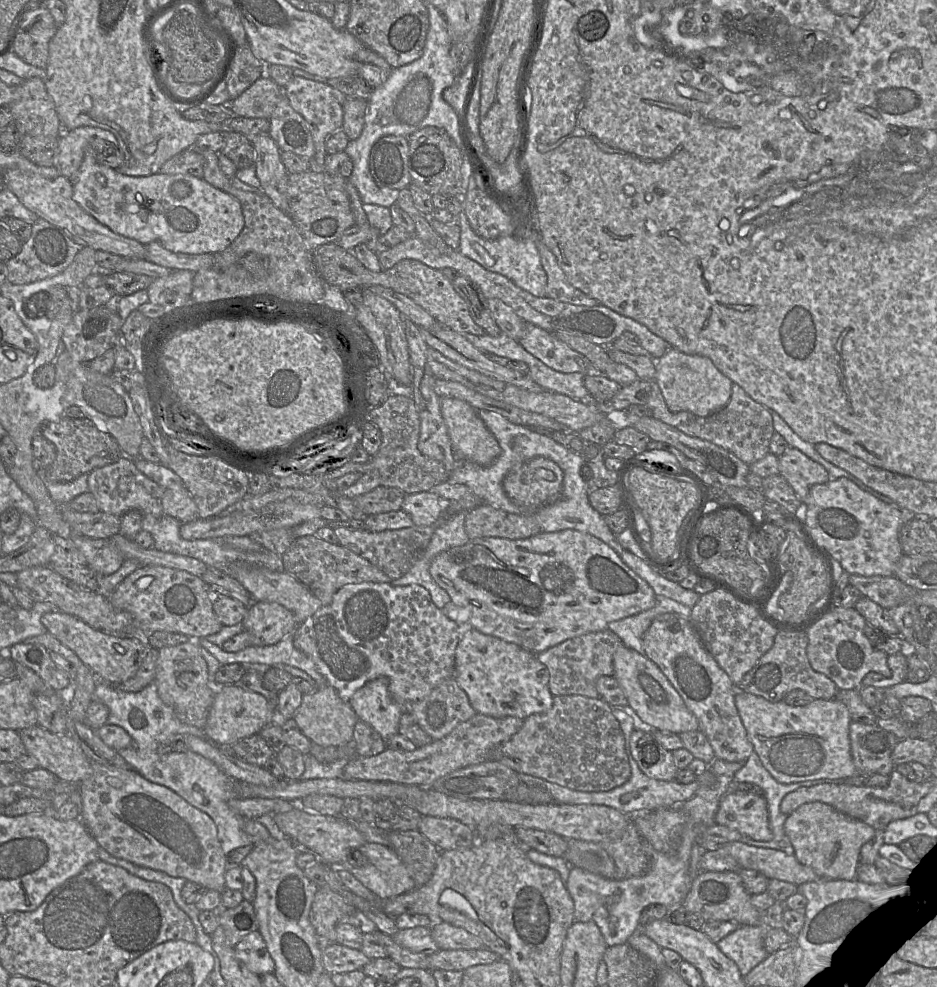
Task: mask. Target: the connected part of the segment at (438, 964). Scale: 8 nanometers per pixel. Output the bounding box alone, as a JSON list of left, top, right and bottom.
[428,949,500,971]

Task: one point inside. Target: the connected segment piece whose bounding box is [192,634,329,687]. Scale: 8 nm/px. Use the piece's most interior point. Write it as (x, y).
(284, 652)

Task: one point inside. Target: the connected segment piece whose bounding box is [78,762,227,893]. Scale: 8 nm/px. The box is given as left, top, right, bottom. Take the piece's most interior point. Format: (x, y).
(130, 817)

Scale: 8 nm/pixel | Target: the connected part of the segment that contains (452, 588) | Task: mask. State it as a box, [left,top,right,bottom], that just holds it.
[429,529,656,654]

